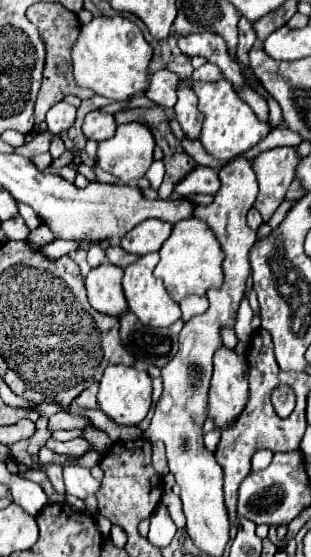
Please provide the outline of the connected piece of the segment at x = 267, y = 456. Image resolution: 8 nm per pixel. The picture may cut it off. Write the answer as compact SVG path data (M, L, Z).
M261 449L261 453L255 453L255 463L253 463L253 471L265 469L273 459L273 451L269 449Z

